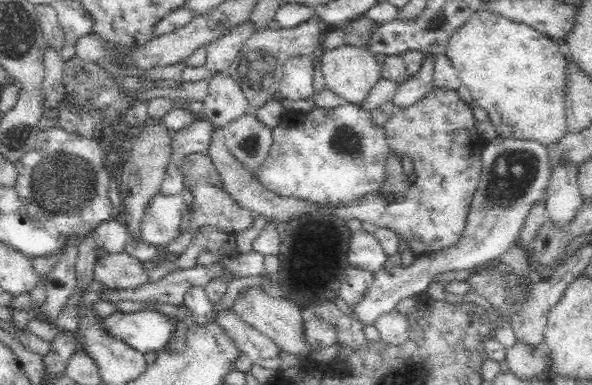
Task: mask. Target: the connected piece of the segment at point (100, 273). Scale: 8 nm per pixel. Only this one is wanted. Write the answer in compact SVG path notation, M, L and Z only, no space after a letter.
M124 251L98 257L94 266L94 279L107 288L134 290L150 282L144 263Z

